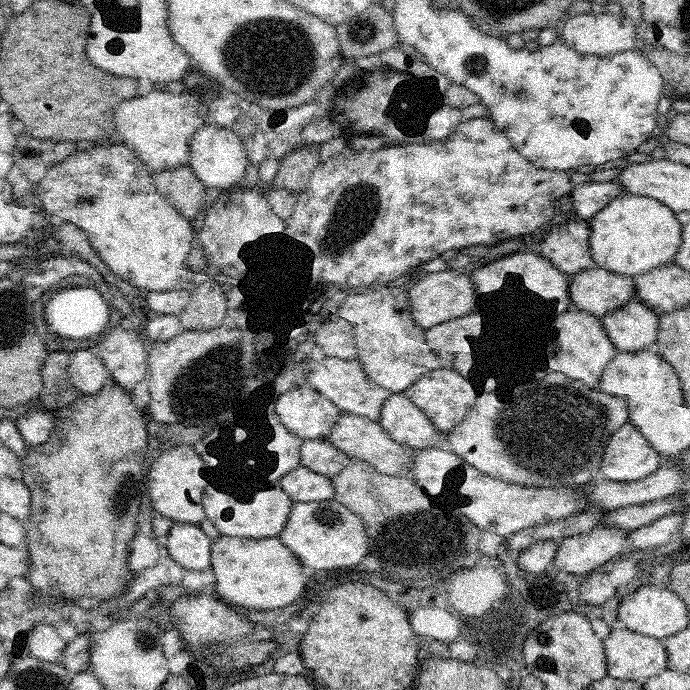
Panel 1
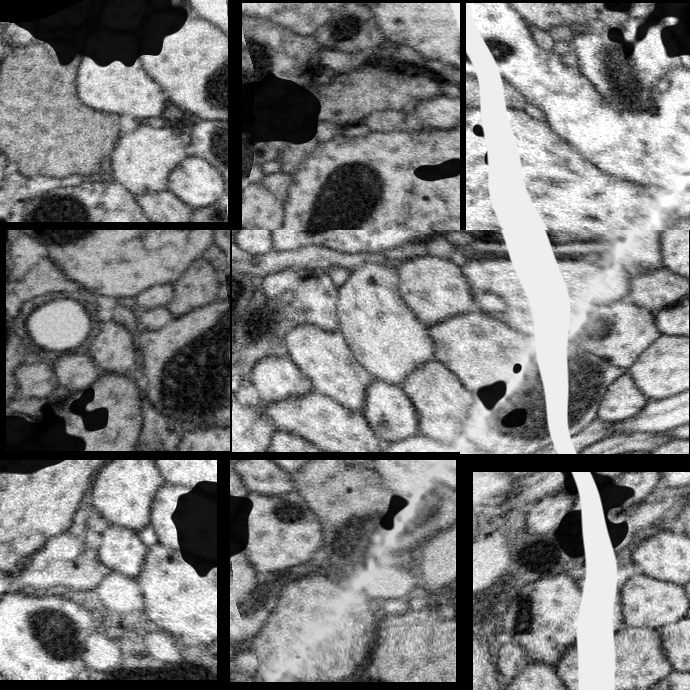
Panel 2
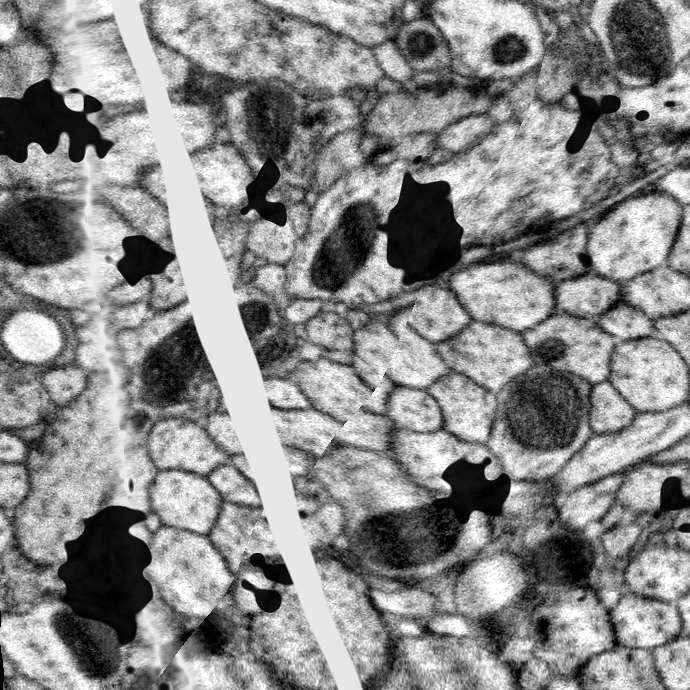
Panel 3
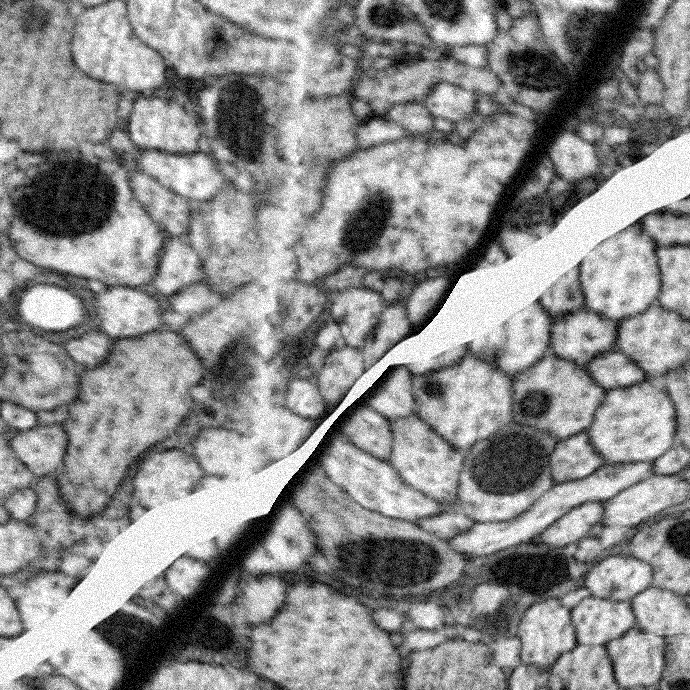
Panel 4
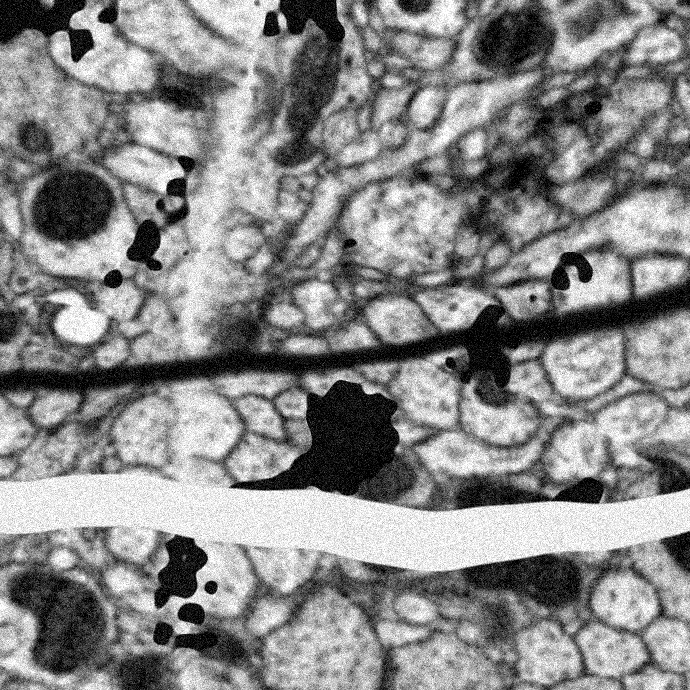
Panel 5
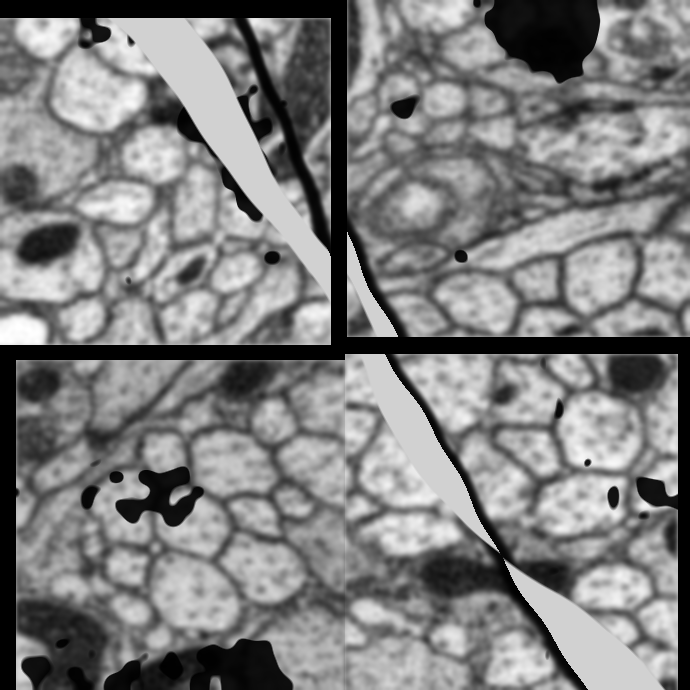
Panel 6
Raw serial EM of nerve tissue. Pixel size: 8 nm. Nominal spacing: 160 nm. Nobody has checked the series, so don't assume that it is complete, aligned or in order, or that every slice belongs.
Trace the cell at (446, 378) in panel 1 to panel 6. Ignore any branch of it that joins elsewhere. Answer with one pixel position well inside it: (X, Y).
(402, 471)

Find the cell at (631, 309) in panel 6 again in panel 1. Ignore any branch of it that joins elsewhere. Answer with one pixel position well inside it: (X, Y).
(664, 289)

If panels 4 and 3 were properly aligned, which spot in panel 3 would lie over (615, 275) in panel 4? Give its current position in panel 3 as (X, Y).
(615, 249)

